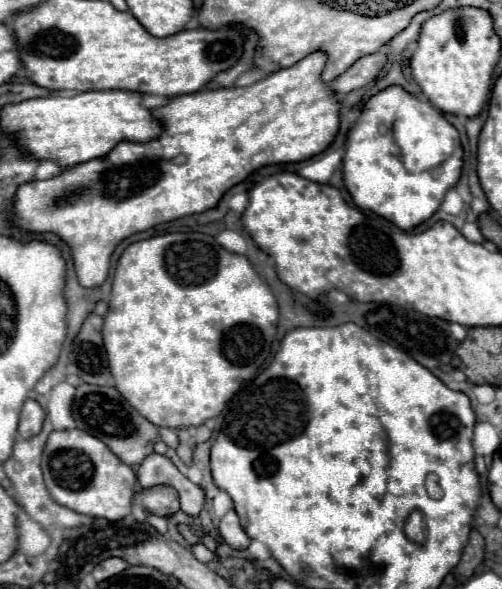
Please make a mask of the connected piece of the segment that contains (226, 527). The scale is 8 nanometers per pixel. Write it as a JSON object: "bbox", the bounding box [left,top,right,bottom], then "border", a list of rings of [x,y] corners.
{"bbox":[219,511,251,551],"border":[[[229,511],[229,513],[221,519],[221,523],[219,523],[219,533],[221,533],[221,537],[225,539],[225,543],[227,543],[229,547],[237,549],[237,551],[247,549],[249,543],[251,543],[251,539],[249,539],[247,533],[243,531],[243,527],[241,527],[239,517],[237,517],[235,511]]]}

